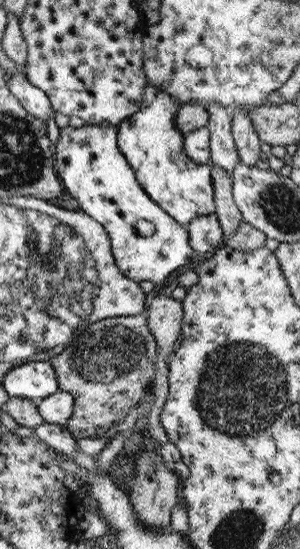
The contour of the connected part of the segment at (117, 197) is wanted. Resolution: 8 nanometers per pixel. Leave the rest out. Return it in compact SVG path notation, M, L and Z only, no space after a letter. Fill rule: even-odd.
M69 124L59 128L59 135L52 149L55 173L66 192L78 203L79 210L93 218L106 231L109 238L113 261L118 270L134 282L148 280L154 285L166 280L172 272L180 270L184 264L196 262L197 254L190 248L187 229L170 218L137 184L128 161L117 147L116 125L82 125L74 128ZM136 220L146 220L154 226L154 233L148 237L138 235L134 229Z

